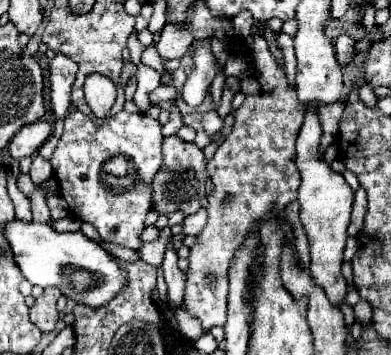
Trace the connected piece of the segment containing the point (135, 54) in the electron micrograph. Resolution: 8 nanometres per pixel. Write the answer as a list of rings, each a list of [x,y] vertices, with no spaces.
[[[136,30],[130,34],[130,38],[128,38],[128,50],[130,50],[130,60],[134,62],[134,64],[140,64],[140,58],[142,58],[142,52],[146,50],[146,46],[136,38]]]

